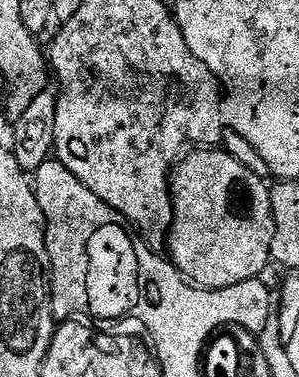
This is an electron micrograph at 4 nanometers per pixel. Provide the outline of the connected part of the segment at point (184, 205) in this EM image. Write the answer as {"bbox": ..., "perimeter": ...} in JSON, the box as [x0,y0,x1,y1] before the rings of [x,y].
{"bbox":[168,150,274,289],"perimeter":[[[194,150],[194,153],[183,155],[172,172],[172,195],[174,197],[174,225],[168,237],[168,256],[175,268],[194,286],[200,289],[228,288],[248,280],[259,279],[266,267],[271,267],[270,251],[272,250],[272,234],[274,233],[274,215],[272,214],[271,185],[265,179],[257,177],[243,163],[223,150]]]}

